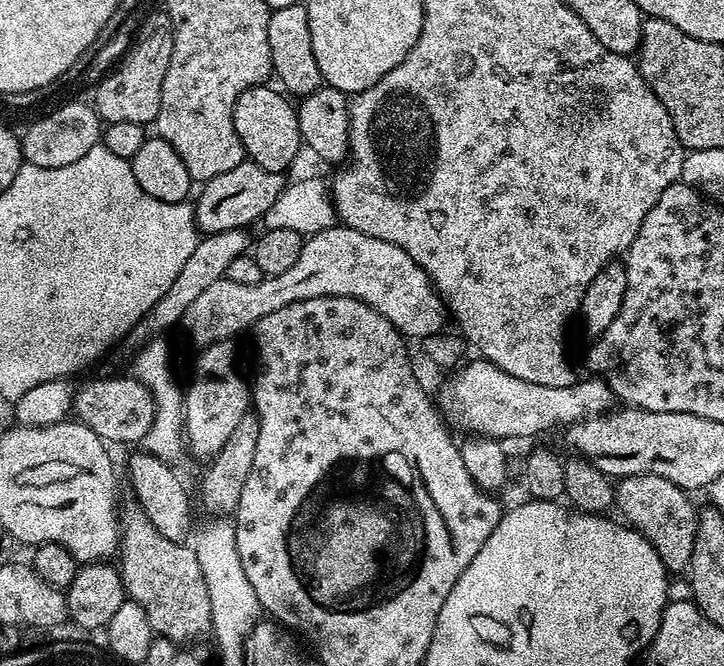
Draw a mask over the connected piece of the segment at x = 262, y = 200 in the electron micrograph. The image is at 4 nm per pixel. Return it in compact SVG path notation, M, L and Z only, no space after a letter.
M251 162L234 166L234 170L226 170L226 174L218 174L218 178L207 181L201 187L204 189L201 190L200 197L194 200L197 229L204 234L225 232L226 230L234 230L235 228L247 229L249 227L248 224L254 223L255 220L257 223L257 221L264 217L266 210L270 210L270 206L274 206L274 202L278 202L278 194L284 192L285 183L285 173L262 170L262 166Z

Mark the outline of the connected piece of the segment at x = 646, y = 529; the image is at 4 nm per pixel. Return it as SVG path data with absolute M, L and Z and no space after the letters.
M660 475L621 477L614 486L615 509L631 527L655 546L664 567L676 574L691 565L698 512L683 489Z

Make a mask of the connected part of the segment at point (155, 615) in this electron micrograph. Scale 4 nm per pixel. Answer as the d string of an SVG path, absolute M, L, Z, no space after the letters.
M132 498L123 501L118 512L120 522L120 547L118 549L118 567L124 579L124 591L127 599L138 602L150 618L153 633L172 640L178 646L184 646L187 640L196 640L199 636L208 636L212 631L212 610L210 608L210 590L198 566L195 551L187 543L170 542L162 538L146 516L142 506Z

